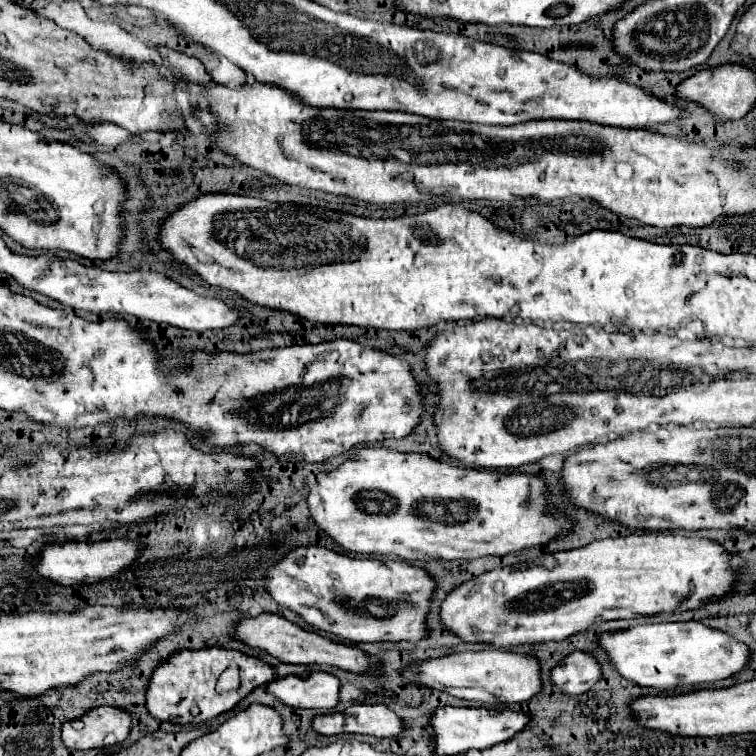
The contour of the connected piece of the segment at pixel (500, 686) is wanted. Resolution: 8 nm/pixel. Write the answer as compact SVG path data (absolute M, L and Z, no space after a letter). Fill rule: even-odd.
M486 648L480 652L454 652L438 660L426 660L420 664L410 664L402 674L410 682L418 682L428 688L448 692L456 698L474 702L498 702L498 704L518 704L542 692L540 662L530 654L514 654L500 648Z

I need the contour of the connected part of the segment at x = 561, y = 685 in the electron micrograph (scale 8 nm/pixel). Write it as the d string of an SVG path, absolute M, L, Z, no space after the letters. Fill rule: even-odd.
M584 650L568 654L550 674L554 690L562 690L570 696L588 692L602 678L602 668L598 660Z

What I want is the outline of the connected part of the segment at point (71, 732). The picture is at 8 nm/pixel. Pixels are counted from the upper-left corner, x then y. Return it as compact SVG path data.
M98 706L82 718L62 726L62 740L70 750L90 750L120 744L128 738L132 718L126 710L114 706Z

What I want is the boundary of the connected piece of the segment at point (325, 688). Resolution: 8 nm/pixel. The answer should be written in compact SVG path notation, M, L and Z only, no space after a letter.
M310 672L306 678L278 678L268 684L268 692L294 708L334 708L340 702L340 680L328 672Z

